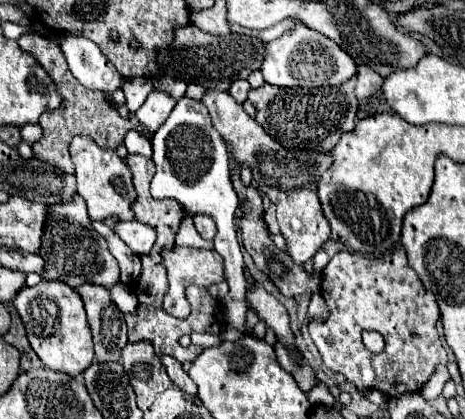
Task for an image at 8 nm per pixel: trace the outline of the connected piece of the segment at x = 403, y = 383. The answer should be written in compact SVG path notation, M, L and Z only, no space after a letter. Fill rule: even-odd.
M403 247L381 259L367 259L347 251L337 253L321 273L321 297L329 315L327 319L313 319L309 323L311 339L325 367L345 375L361 397L367 397L369 391L379 391L389 399L419 393L437 365L449 363L435 329L439 307L433 293L409 269ZM363 331L377 331L385 337L383 353L375 355L363 345Z

